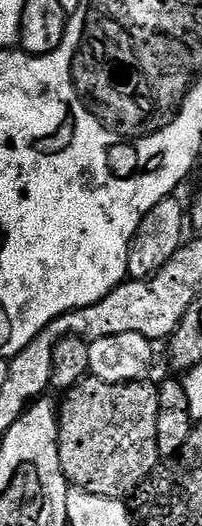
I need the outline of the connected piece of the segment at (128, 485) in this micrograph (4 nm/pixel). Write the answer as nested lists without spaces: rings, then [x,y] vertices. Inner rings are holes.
[[[87,378],[63,396],[60,416],[60,467],[73,488],[111,499],[127,500],[135,495],[144,478],[161,462],[158,449],[158,393],[154,382],[107,383]]]

